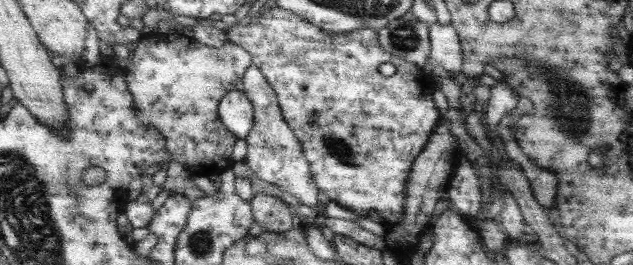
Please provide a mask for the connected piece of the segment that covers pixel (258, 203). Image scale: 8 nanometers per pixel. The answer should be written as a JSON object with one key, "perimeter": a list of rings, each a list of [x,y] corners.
{"perimeter":[[[254,192],[248,200],[256,223],[266,232],[284,232],[291,228],[293,209],[275,196]]]}

